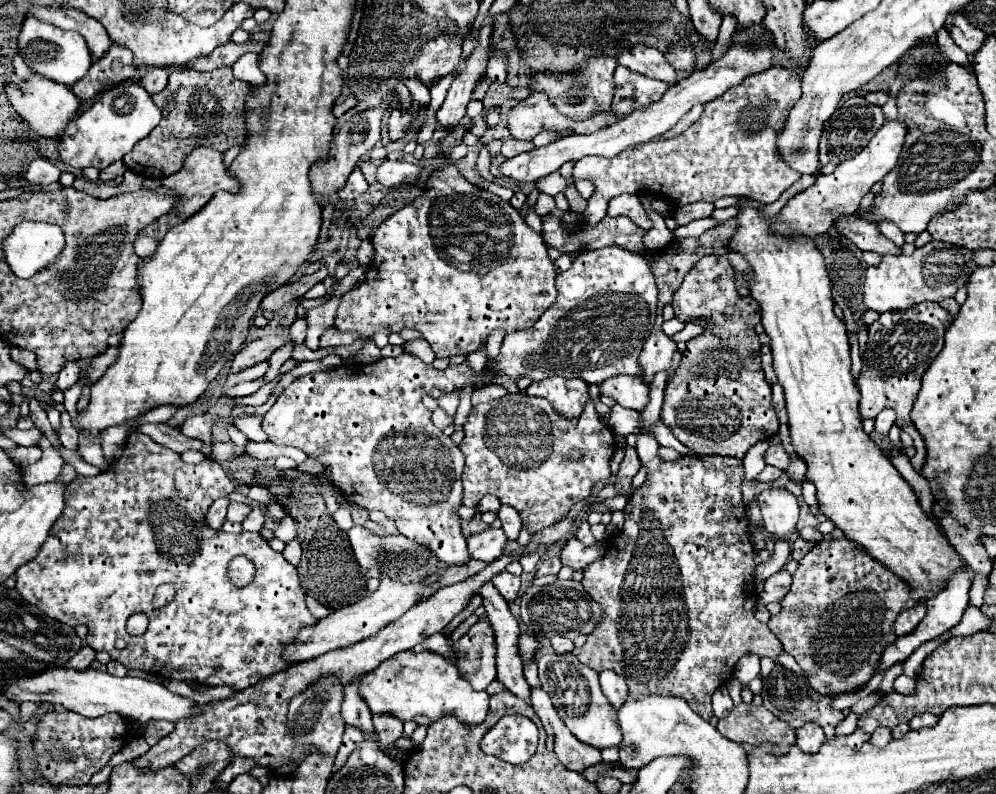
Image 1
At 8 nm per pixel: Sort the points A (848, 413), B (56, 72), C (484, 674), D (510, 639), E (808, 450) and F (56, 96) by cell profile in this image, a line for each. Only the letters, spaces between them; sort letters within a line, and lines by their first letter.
A E
B
C
D
F

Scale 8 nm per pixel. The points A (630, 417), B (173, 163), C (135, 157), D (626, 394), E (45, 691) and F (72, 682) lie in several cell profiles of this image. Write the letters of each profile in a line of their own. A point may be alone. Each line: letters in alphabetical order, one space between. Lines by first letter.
A
B C
D
E F

